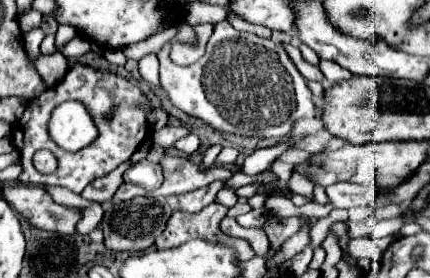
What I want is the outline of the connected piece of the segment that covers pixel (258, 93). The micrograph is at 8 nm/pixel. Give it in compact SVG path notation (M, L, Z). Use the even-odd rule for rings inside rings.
M219 21L213 25L205 55L181 67L170 59L171 46L177 41L195 44L193 27L182 24L176 37L157 53L161 63L161 85L177 109L193 111L187 115L201 119L211 129L243 137L283 139L291 133L297 119L317 115L311 91L281 43L237 31L229 21ZM197 73L203 73L203 89L199 87L199 77L195 77Z

